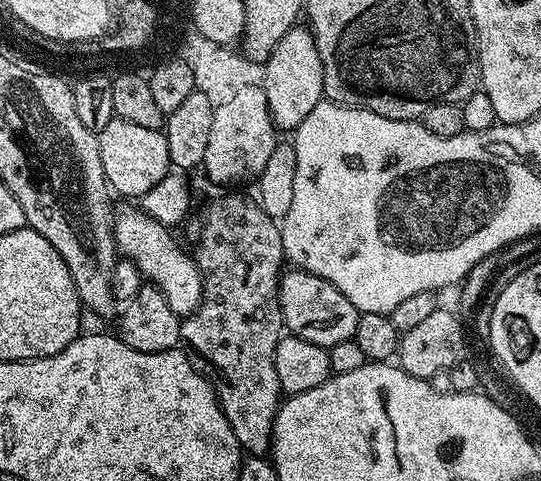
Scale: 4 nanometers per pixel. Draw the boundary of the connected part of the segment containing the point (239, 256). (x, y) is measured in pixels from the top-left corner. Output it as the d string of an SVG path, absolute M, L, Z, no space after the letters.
M228 194L221 202L205 208L194 257L204 278L204 291L198 309L181 321L180 337L183 345L199 359L200 373L216 389L216 399L220 401L226 420L230 420L230 428L234 428L241 451L252 456L267 455L272 444L274 420L282 401L278 372L274 368L276 349L285 333L280 307L280 262L285 261L280 222L271 218L260 207L259 201L252 199L251 202L240 194Z

